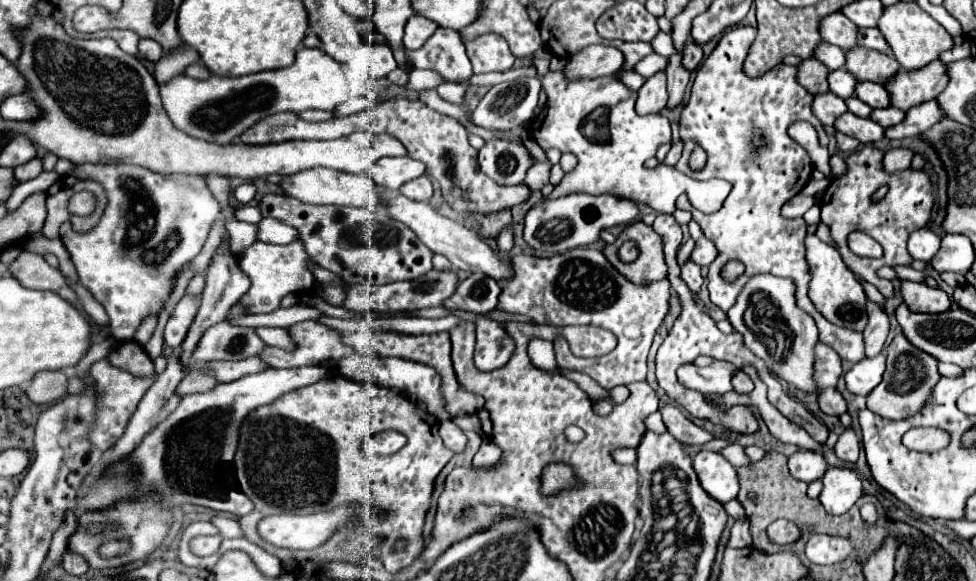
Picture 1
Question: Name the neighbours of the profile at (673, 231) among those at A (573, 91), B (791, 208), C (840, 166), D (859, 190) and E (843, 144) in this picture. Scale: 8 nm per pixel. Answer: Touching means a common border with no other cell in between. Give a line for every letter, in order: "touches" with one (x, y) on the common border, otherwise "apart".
A: touches (665, 212)
B: apart
C: apart
D: apart
E: apart

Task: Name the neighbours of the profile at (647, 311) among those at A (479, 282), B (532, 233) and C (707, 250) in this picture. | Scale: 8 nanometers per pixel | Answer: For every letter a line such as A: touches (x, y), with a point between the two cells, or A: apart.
A: touches (498, 297)
B: touches (554, 253)
C: apart

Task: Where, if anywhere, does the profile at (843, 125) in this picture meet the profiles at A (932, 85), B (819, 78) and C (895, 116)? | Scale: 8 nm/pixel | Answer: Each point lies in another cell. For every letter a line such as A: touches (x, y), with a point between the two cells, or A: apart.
A: apart
B: apart
C: touches (877, 122)

